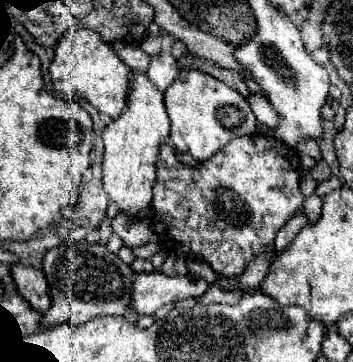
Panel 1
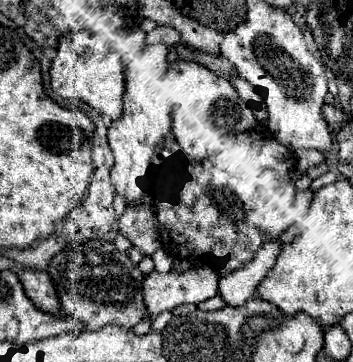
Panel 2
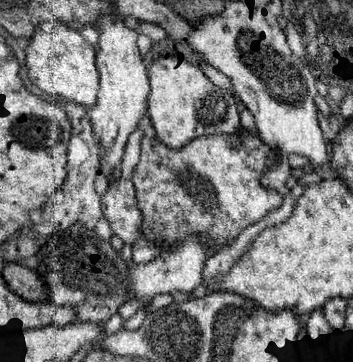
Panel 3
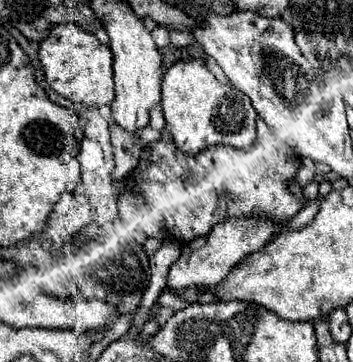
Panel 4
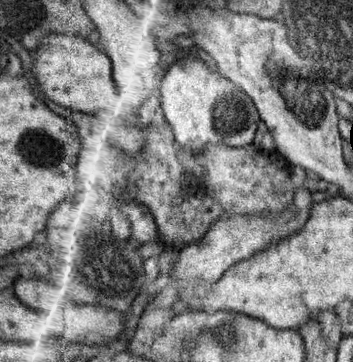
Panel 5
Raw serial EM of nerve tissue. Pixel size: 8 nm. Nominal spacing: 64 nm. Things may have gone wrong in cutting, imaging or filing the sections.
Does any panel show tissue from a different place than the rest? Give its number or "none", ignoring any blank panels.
none

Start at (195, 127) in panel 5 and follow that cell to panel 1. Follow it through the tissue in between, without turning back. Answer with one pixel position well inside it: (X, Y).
(204, 114)

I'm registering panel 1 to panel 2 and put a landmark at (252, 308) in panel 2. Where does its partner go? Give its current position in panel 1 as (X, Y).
(248, 304)

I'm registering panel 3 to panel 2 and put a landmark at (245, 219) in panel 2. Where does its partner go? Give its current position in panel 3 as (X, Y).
(224, 210)

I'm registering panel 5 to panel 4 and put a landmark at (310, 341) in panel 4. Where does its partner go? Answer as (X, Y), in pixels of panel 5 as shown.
(300, 350)

